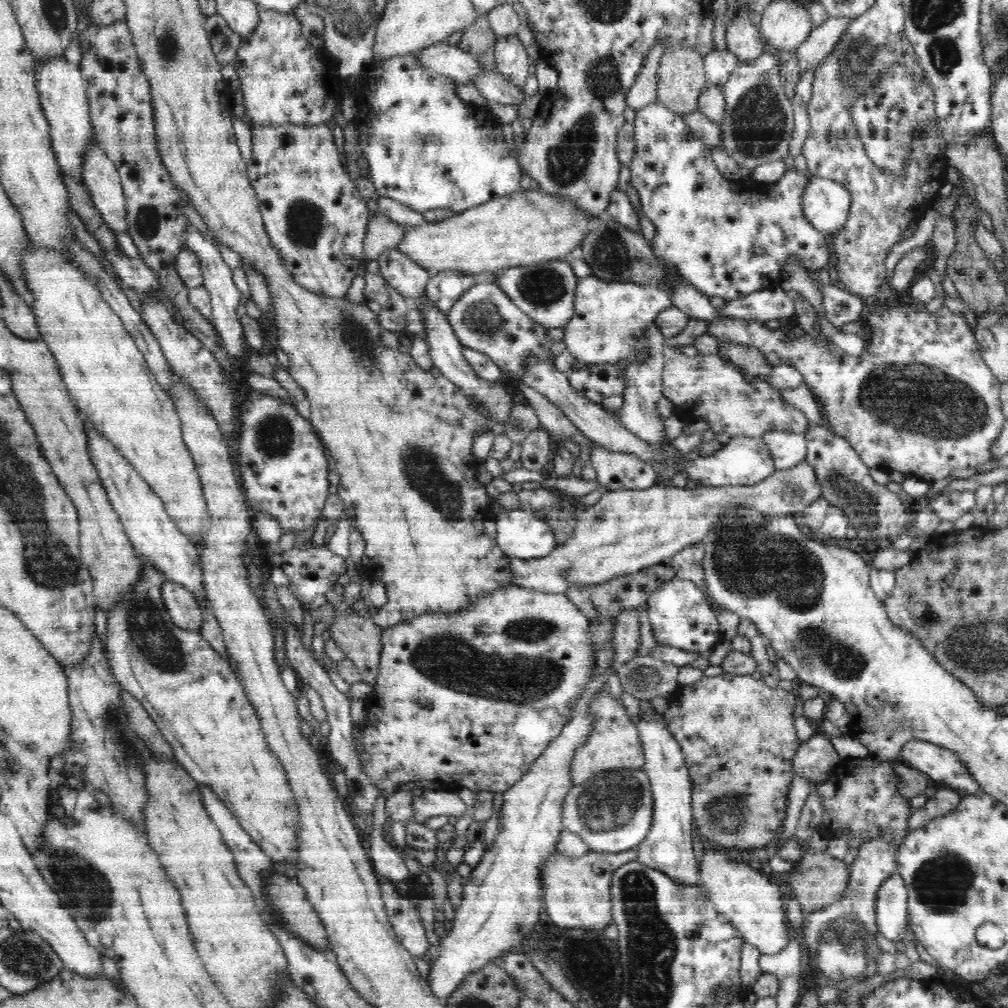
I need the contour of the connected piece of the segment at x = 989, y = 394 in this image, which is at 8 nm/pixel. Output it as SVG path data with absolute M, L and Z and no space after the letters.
M674 278L674 281L674 306L683 310L690 319L705 322L708 325L705 332L713 338L725 344L753 348L767 366L776 367L782 363L796 367L804 377L804 383L812 389L820 412L826 416L826 426L830 426L832 433L849 440L866 466L884 472L896 470L934 484L956 468L974 468L982 462L996 460L989 454L989 449L996 442L1005 421L999 395L1001 382L984 362L966 320L950 312L948 307L930 314L908 312L903 307L891 308L876 303L876 310L868 316L872 348L866 348L862 356L852 356L834 344L816 346L816 341L808 335L797 337L766 328L762 321L720 317L716 307L704 294L699 294L683 278Z

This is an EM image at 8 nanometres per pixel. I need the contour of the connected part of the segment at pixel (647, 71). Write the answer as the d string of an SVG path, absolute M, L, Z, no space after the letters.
M668 39L656 41L644 62L642 72L637 76L634 86L628 90L626 102L634 111L645 109L648 104L659 102L657 97L658 66L669 44Z

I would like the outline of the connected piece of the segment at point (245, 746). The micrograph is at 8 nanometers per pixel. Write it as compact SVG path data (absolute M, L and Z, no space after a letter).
M142 559L142 564L139 567L139 577L134 586L130 590L126 590L118 600L109 608L107 615L108 624L106 628L106 644L104 650L107 653L107 662L110 664L113 678L116 683L120 684L122 690L128 691L137 702L140 702L144 710L148 711L148 716L152 722L156 723L156 727L160 729L162 735L169 746L172 747L175 761L178 762L185 771L198 783L208 785L209 790L217 794L218 799L230 809L230 812L236 817L236 820L241 824L241 827L252 837L252 840L259 845L263 851L271 856L271 864L294 864L298 865L298 842L297 829L300 824L300 815L297 814L297 804L294 803L292 791L289 790L288 779L285 778L284 768L278 762L276 755L268 748L268 743L265 742L264 731L260 728L260 719L256 718L256 711L253 710L252 705L248 704L245 699L244 688L240 686L240 681L232 672L228 662L224 660L216 650L214 650L210 643L199 633L199 631L188 632L179 626L176 626L168 614L167 607L164 604L163 598L163 584L167 582L166 575L155 562Z

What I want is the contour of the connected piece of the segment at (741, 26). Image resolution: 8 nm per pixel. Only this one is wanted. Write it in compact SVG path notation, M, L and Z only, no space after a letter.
M736 13L726 28L727 50L743 62L754 62L765 53L765 41L759 26Z

